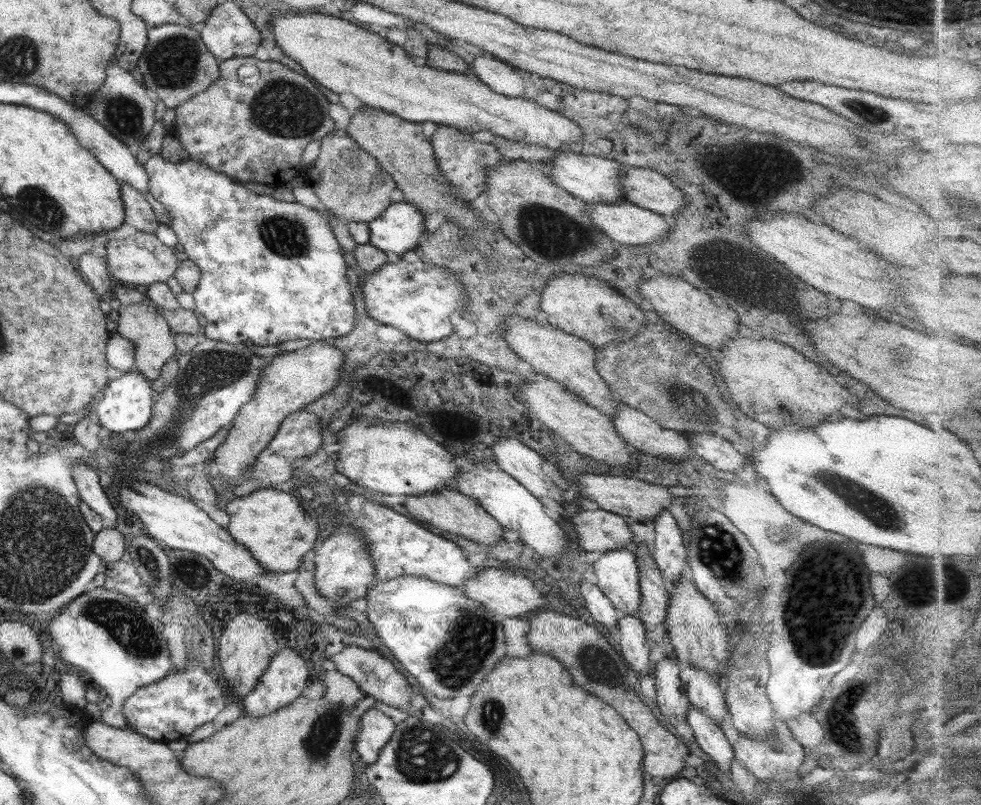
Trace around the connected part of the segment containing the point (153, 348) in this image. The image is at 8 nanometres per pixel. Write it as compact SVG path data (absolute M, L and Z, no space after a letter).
M131 304L131 306L120 306L119 317L116 321L116 333L132 344L133 370L141 373L151 383L157 381L161 376L163 363L174 354L173 333L170 331L167 321L159 316L159 312L149 304Z

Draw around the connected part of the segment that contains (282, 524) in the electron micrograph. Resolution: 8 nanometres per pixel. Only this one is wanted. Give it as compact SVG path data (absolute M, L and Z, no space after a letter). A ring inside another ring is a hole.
M273 487L256 489L246 497L239 496L229 501L225 512L229 517L229 524L224 528L226 533L248 550L268 574L296 570L303 554L320 539L317 518L299 505L295 492L285 493Z

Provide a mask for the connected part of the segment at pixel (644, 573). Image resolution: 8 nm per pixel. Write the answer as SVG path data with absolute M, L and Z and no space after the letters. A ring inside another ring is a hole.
M637 540L636 544L631 548L635 555L638 566L639 588L640 588L640 603L638 608L638 619L641 621L646 632L646 637L649 640L659 644L665 638L664 620L667 614L667 607L670 594L663 586L661 580L661 571L656 567L654 559L649 557L649 551L645 545L642 545L641 540Z

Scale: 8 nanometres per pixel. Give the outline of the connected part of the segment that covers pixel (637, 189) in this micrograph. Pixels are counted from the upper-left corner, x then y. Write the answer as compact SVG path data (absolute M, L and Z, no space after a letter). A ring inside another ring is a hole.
M626 168L620 178L620 187L625 202L658 215L669 217L687 204L681 189L647 168Z

